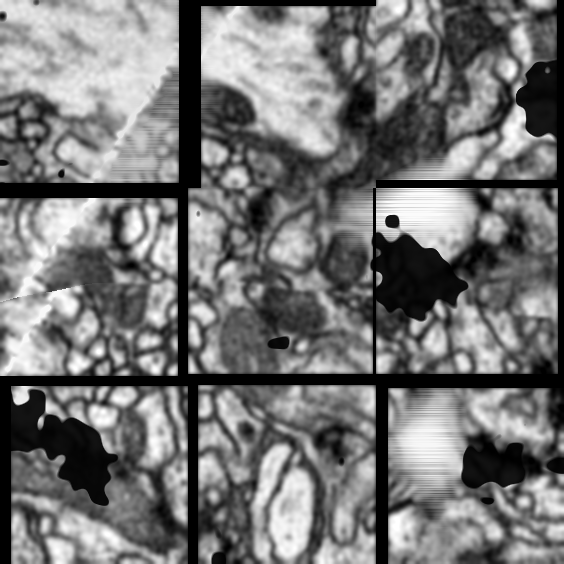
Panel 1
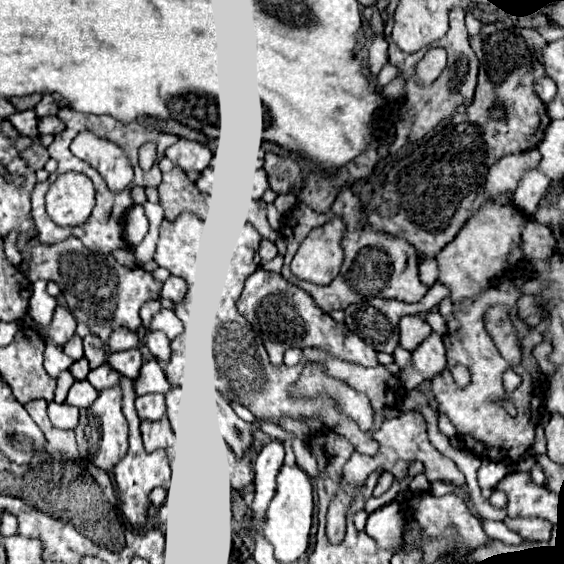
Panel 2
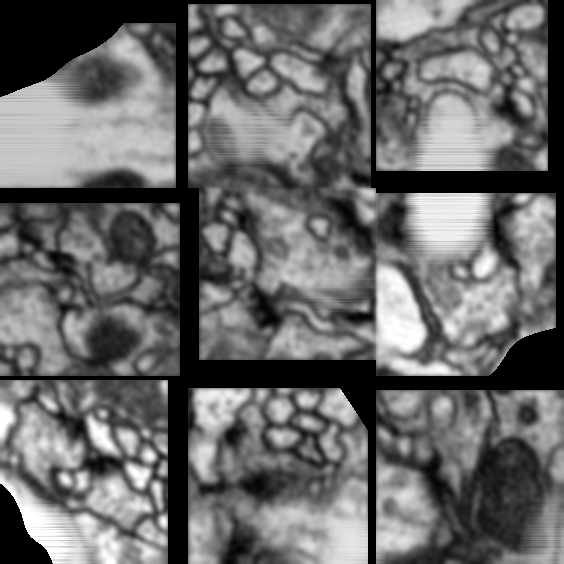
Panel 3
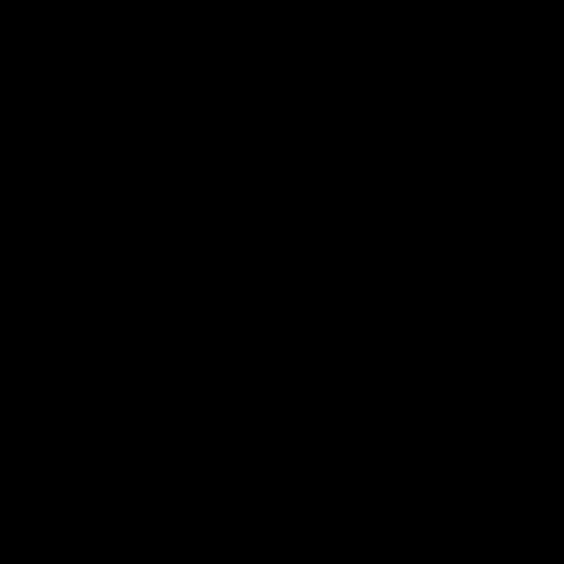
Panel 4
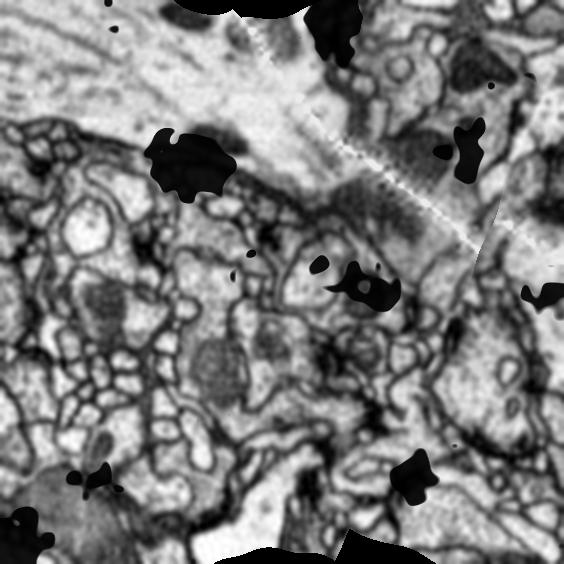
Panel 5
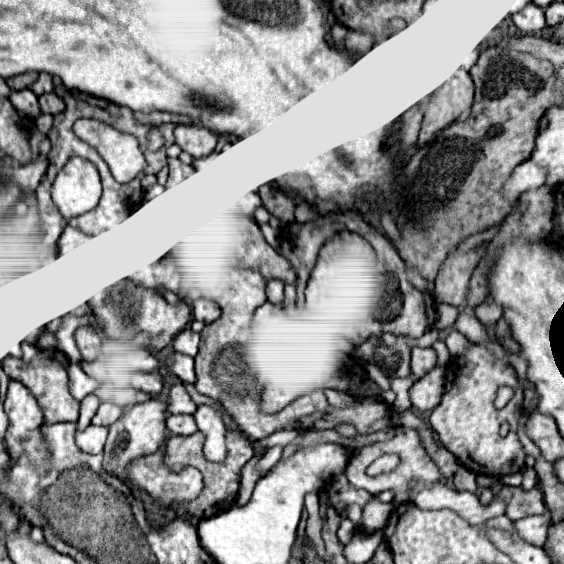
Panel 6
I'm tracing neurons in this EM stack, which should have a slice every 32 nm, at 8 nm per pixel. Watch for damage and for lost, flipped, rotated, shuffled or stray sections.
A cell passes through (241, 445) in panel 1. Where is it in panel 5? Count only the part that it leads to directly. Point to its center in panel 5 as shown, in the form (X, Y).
(193, 427)

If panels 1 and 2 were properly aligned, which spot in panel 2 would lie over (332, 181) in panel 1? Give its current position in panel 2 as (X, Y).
(346, 185)

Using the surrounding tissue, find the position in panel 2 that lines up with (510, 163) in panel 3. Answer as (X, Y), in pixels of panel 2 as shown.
(98, 268)

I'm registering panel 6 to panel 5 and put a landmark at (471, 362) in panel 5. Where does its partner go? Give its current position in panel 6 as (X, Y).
(468, 391)

